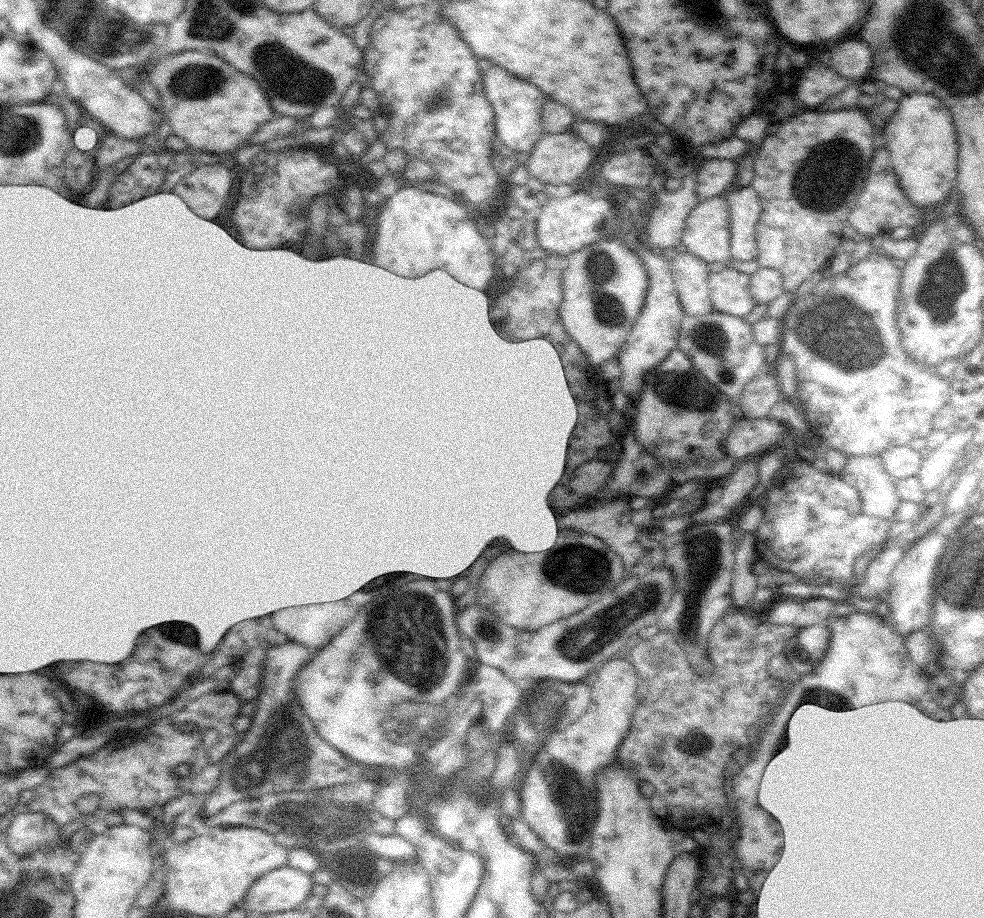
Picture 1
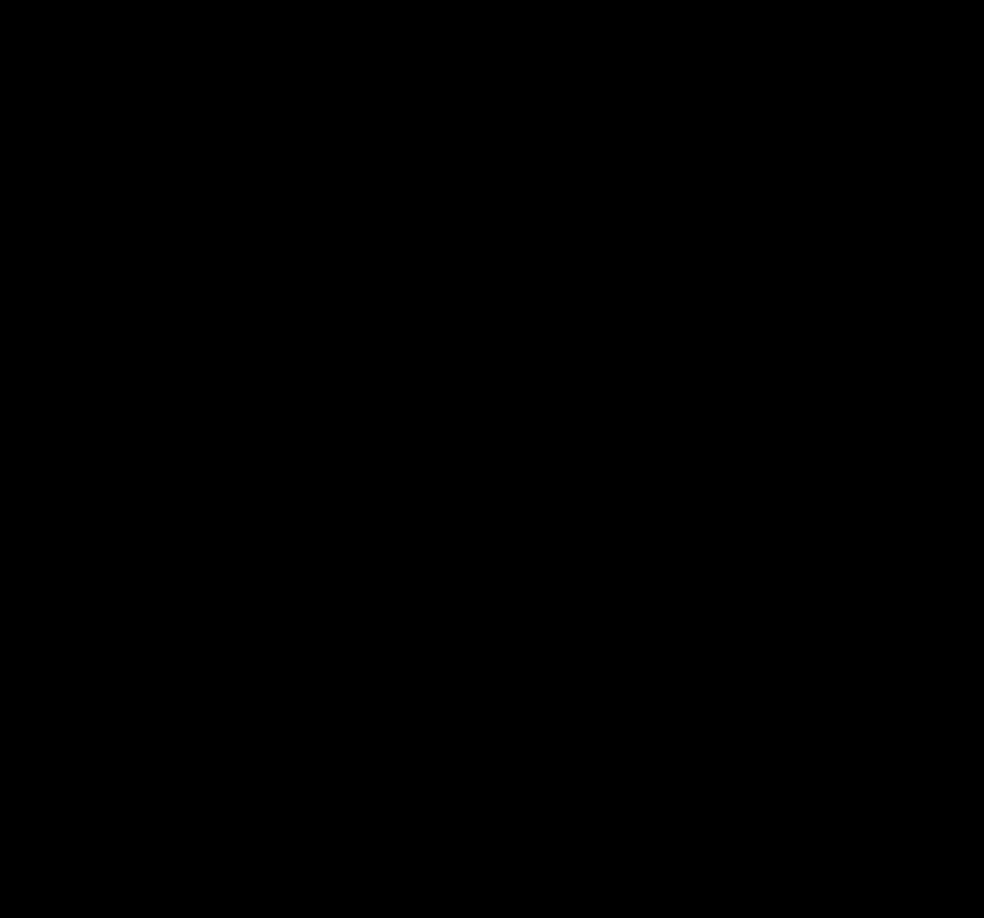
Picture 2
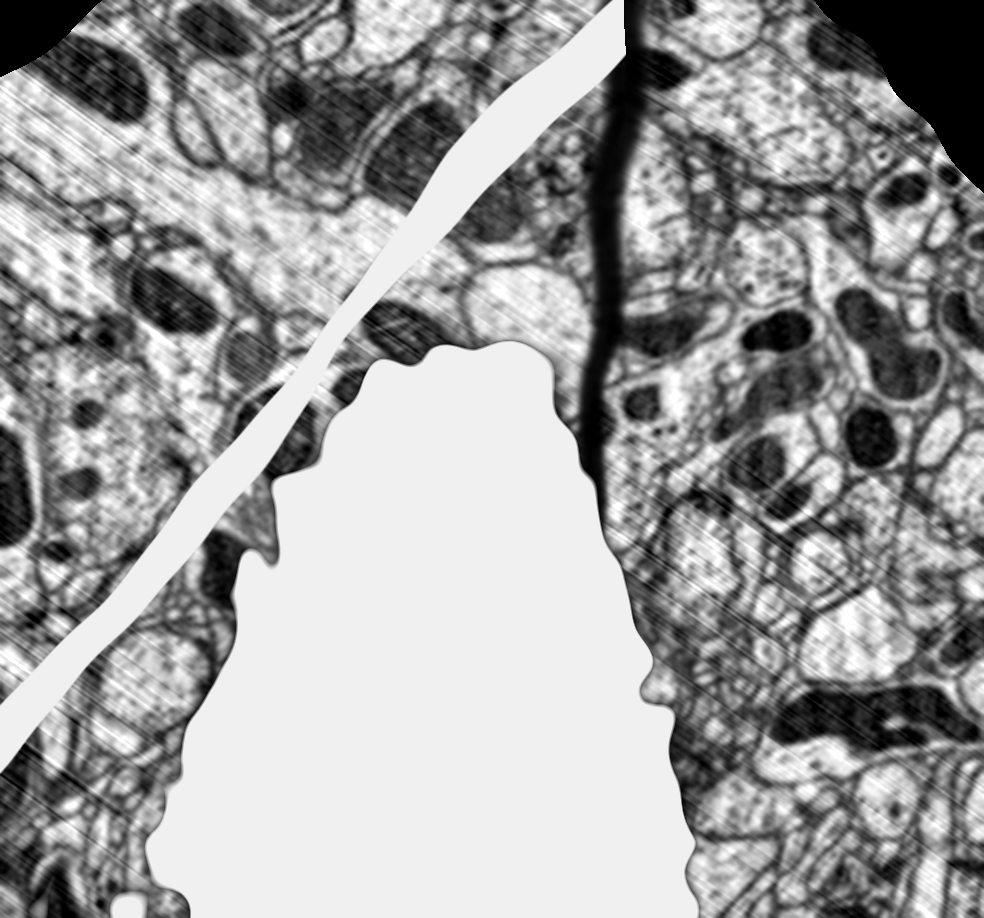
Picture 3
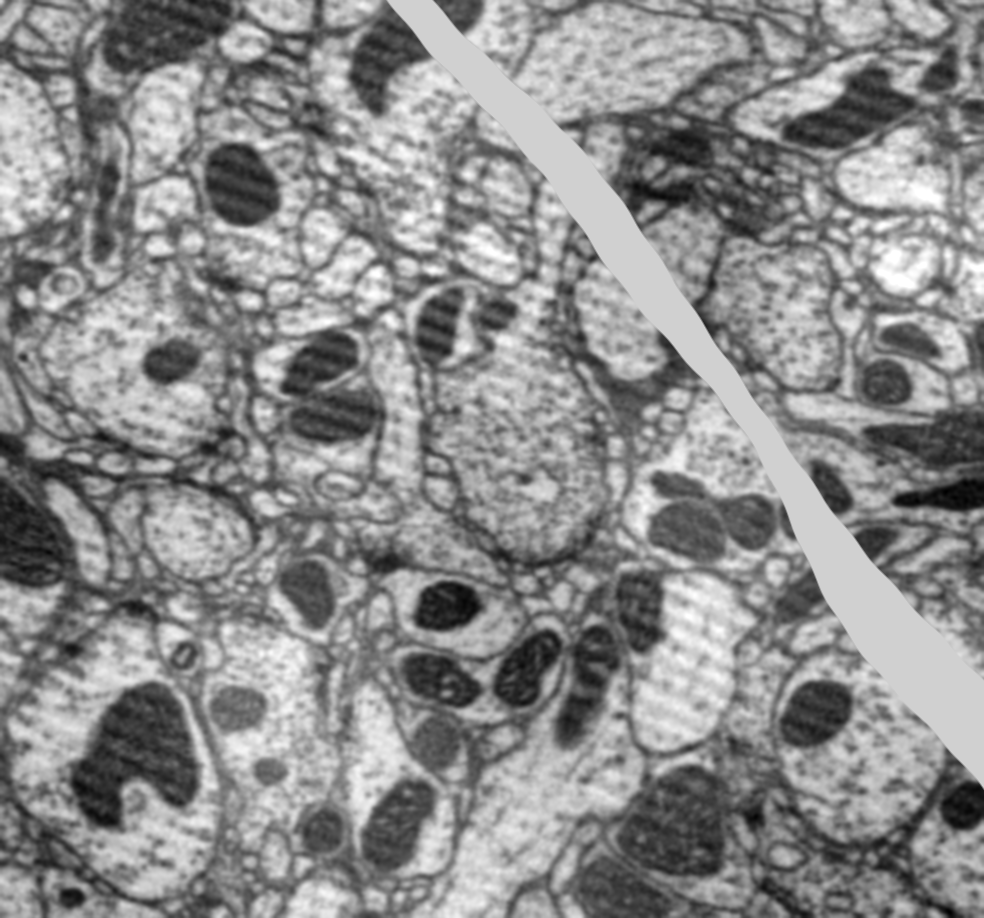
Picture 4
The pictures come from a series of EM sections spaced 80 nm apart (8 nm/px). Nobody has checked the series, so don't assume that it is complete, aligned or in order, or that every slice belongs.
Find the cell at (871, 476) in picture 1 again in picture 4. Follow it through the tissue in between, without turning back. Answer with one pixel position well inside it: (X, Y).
(124, 518)

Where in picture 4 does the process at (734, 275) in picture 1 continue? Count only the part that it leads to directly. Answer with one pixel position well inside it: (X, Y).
(310, 317)

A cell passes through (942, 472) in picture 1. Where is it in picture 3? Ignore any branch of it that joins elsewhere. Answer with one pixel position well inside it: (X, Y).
(98, 839)

